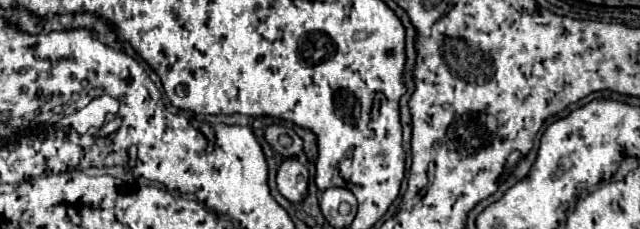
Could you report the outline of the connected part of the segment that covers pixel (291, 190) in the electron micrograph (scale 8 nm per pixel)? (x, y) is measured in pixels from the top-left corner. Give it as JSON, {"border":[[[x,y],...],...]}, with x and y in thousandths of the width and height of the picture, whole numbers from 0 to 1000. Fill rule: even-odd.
{"border":[[[445,690],[433,742],[433,821],[452,882],[467,882],[480,847],[483,751],[464,690]]]}

